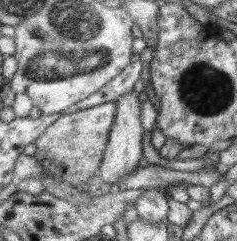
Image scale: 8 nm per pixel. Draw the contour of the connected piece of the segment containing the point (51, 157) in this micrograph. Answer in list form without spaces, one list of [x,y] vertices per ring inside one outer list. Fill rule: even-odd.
[[[109,101],[99,106],[64,114],[48,126],[34,142],[37,150],[33,157],[43,166],[47,176],[59,182],[69,182],[71,186],[81,186],[87,178],[91,178],[97,172],[101,164],[115,113],[115,101]]]

